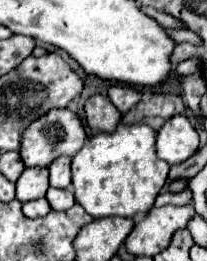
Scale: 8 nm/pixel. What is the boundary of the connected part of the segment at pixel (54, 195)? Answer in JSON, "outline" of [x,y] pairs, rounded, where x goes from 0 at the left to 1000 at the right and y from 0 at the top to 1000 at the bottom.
{"outline":[[[237,720],[227,766],[237,766],[237,782],[246,782],[256,805],[333,805],[362,782],[362,751],[353,751],[343,720],[324,720],[324,728]]]}

